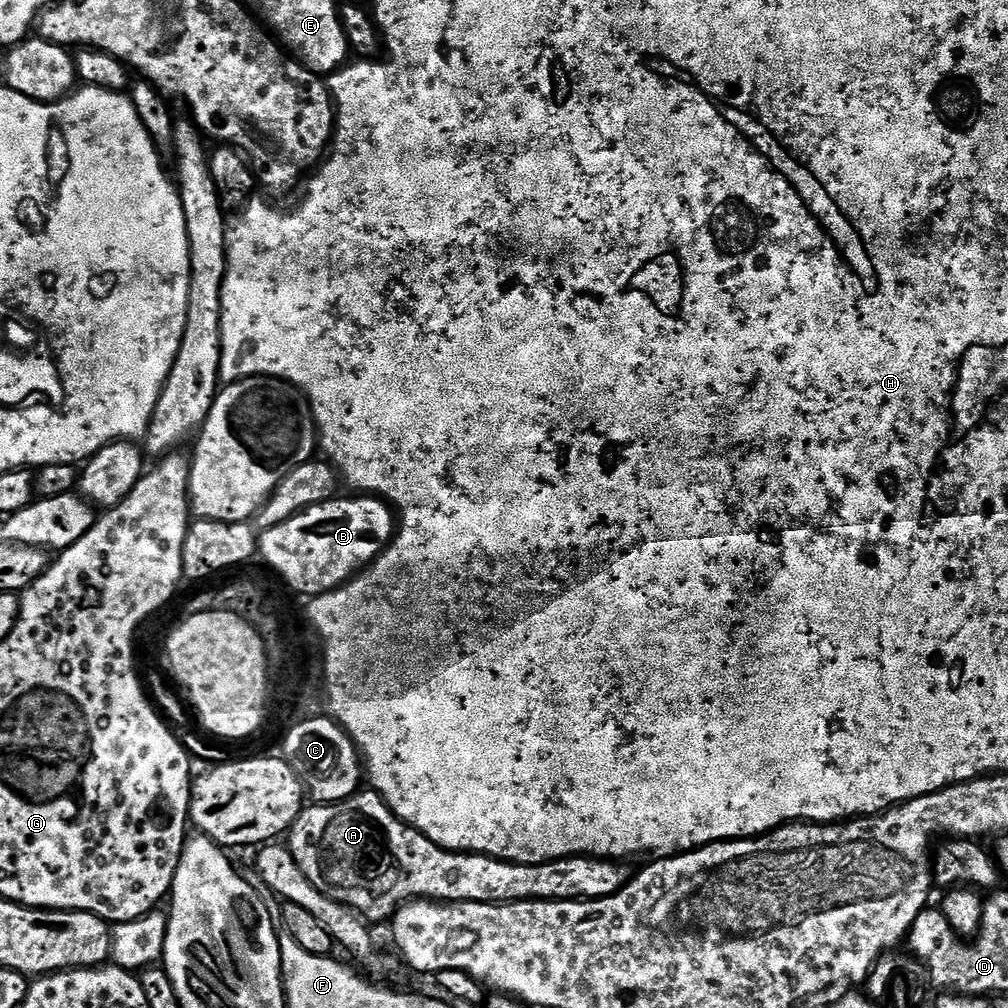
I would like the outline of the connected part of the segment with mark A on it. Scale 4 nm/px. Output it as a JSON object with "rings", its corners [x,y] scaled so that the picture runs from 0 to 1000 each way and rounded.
{"rings":[[[358,784],[334,798],[310,798],[303,801],[285,826],[284,840],[300,867],[304,867],[312,880],[319,883],[319,887],[358,906],[365,915],[384,914],[397,898],[407,893],[432,893],[446,897],[455,893],[506,897],[510,892],[508,854],[491,853],[488,849],[475,849],[472,845],[444,845],[436,841],[415,822],[396,813],[372,784]]]}

